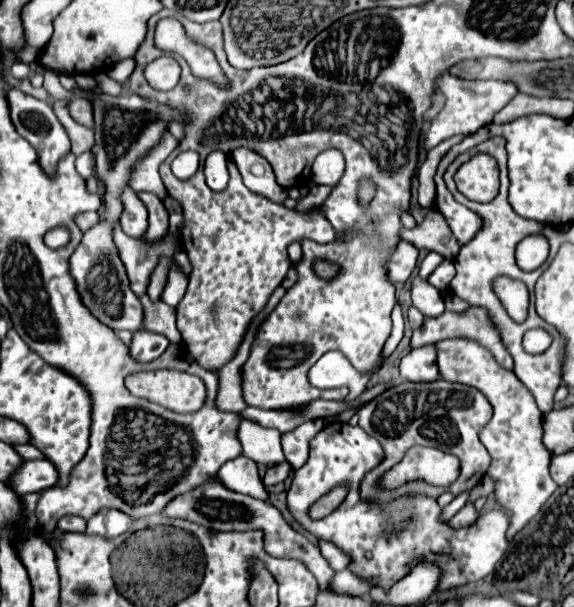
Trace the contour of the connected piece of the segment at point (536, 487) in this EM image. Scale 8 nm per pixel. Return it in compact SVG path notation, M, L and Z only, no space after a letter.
M447 338L437 342L437 364L443 380L477 388L493 406L493 418L479 436L483 446L491 454L489 474L495 482L495 500L501 508L511 512L511 528L507 536L513 538L539 512L547 496L557 490L557 484L549 476L551 456L541 444L543 414L521 380L513 372L503 370L493 360L493 356L489 356L489 350L483 348L479 342L465 338Z

